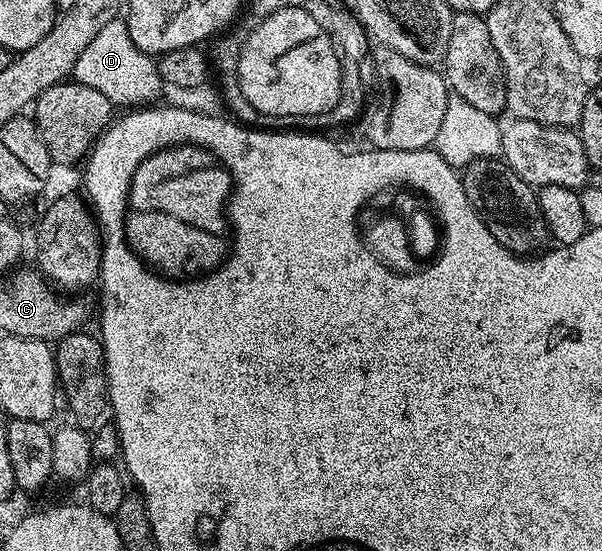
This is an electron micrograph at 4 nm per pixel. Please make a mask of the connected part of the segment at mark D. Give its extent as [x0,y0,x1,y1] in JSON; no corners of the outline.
[73,17,164,108]

